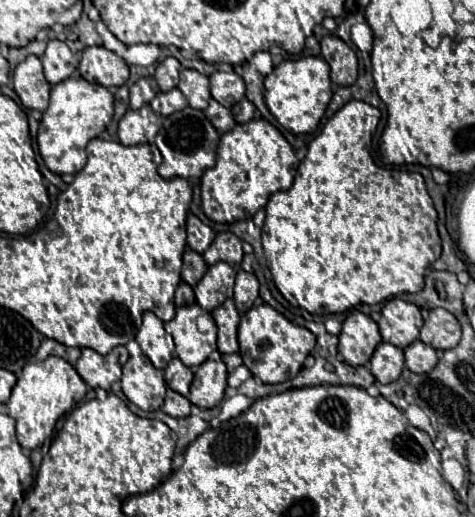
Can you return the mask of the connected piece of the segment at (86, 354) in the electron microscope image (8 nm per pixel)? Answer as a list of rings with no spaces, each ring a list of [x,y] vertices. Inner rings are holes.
[[[123,345],[115,347],[107,355],[101,355],[101,353],[85,347],[85,349],[81,349],[81,357],[77,359],[75,369],[89,387],[93,387],[93,389],[101,387],[101,389],[109,391],[111,385],[121,379],[121,367],[125,365],[127,357],[129,355]]]

